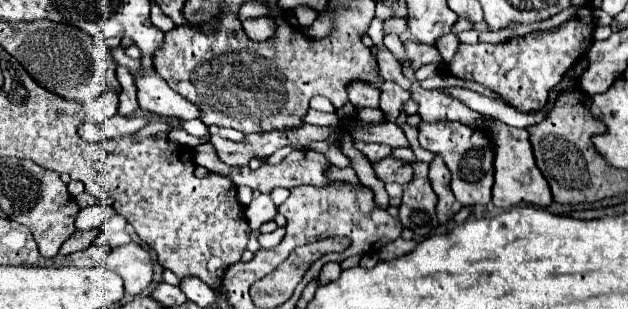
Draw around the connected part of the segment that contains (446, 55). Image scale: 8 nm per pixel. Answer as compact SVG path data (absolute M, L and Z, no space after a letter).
M447 33L447 35L443 35L443 37L437 41L437 49L441 51L443 61L449 63L449 59L453 59L453 53L457 53L459 43L461 43L461 41L459 41L457 33Z

